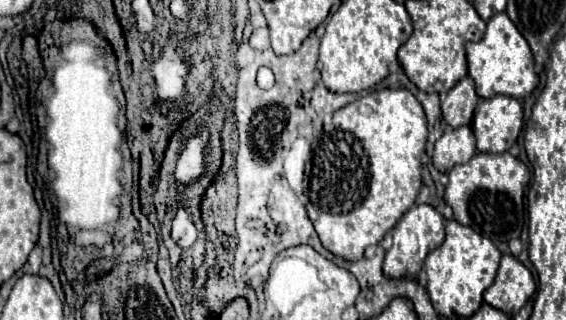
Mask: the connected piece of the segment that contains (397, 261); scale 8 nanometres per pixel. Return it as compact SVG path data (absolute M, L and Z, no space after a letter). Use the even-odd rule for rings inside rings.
M419 204L419 206L413 206L409 208L403 218L395 224L391 236L393 236L393 246L391 250L387 252L385 256L385 262L383 262L383 274L385 276L391 276L391 278L407 278L407 280L417 280L419 278L419 272L423 270L423 264L425 264L425 258L429 252L433 252L435 248L439 248L439 244L443 244L443 238L445 238L445 232L443 232L443 216L433 208L433 206L427 206L427 204Z

